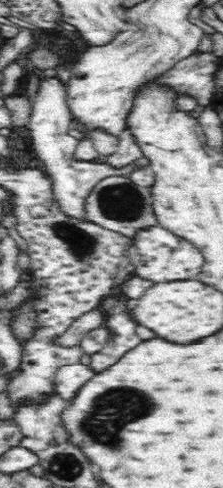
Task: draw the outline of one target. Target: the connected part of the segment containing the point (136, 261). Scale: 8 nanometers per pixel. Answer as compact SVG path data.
M160 225L137 230L131 240L131 246L127 251L128 257L130 257L130 263L136 267L136 275L140 275L142 279L150 279L154 283L184 281L200 273L202 253L186 239L176 237L174 233Z

